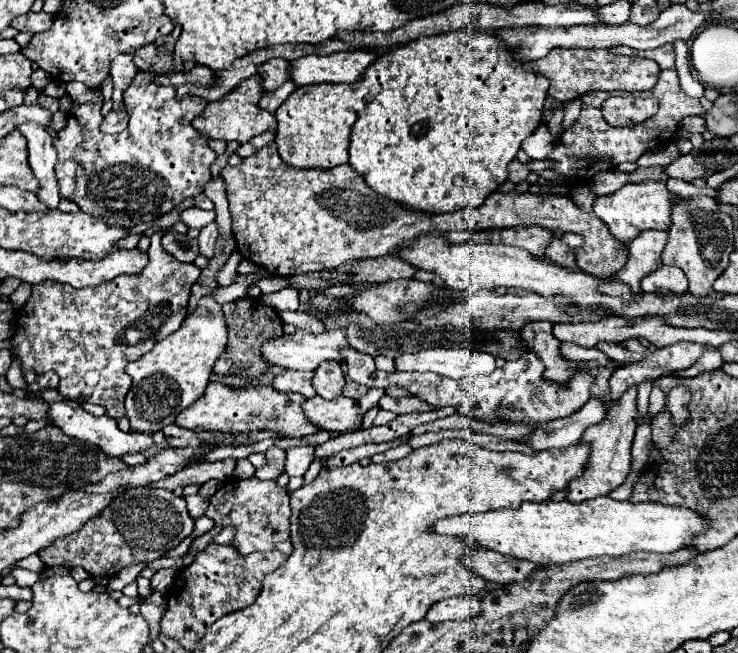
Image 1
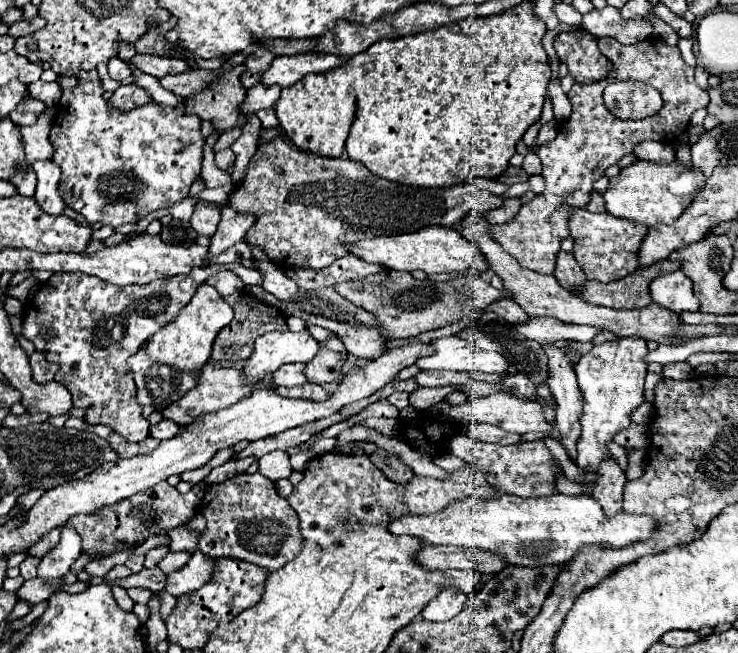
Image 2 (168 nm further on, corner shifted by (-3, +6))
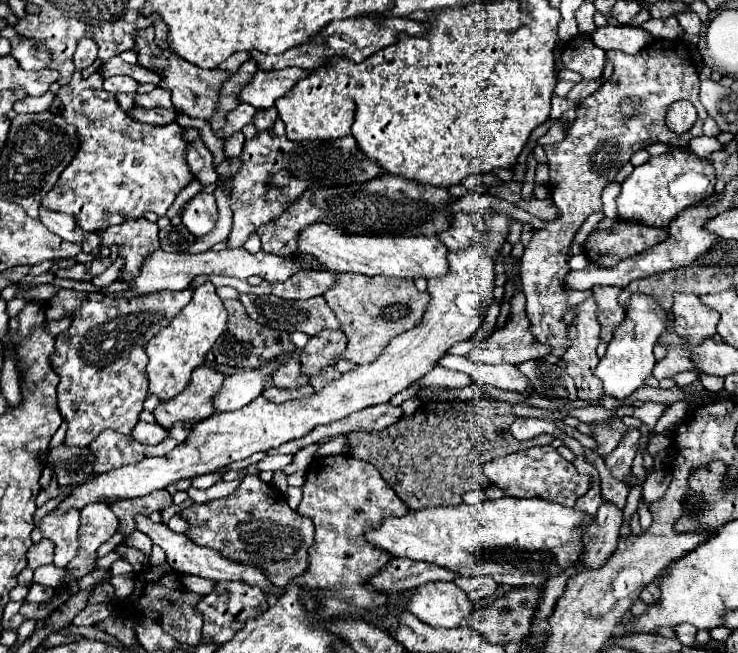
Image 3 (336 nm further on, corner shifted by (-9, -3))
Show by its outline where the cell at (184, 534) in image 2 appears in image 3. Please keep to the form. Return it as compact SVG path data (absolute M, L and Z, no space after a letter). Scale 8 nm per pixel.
M174 514L168 522L168 528L174 532L188 532L190 530L190 522L186 518L182 518L180 514Z

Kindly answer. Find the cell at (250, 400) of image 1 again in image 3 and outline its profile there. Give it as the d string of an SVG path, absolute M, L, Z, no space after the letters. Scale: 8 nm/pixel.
M208 366L196 368L184 394L178 394L176 398L172 398L172 402L158 404L158 408L154 410L156 422L162 428L170 430L178 422L194 426L196 422L206 420L216 412L214 396L220 392L222 384L224 384L222 372Z

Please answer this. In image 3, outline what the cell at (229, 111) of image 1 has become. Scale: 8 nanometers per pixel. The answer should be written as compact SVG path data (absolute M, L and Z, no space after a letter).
M148 26L148 28L140 30L140 34L136 34L134 50L138 52L138 64L146 66L148 70L156 70L164 78L164 82L160 82L160 86L164 86L172 92L172 104L178 112L182 112L190 118L204 118L204 120L210 120L214 116L222 84L232 76L232 72L224 72L218 68L204 69L200 66L192 66L188 60L180 58L178 54L158 48L154 44L154 26Z

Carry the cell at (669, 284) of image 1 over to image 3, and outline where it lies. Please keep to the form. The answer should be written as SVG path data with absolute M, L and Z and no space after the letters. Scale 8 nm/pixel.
M676 294L672 314L674 330L690 342L702 342L704 338L712 338L716 334L716 322L720 320L716 310L704 306L694 294Z

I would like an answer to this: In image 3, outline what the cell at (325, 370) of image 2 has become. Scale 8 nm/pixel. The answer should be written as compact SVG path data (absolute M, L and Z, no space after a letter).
M324 330L324 334L312 336L312 340L306 344L300 356L304 376L312 378L324 372L328 366L332 366L336 356L340 356L346 350L346 344L348 344L348 338L344 332Z

